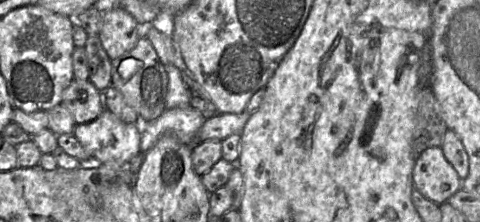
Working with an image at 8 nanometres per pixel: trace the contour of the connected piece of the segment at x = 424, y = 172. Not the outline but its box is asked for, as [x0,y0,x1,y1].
[412,147,462,205]

